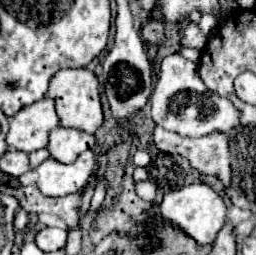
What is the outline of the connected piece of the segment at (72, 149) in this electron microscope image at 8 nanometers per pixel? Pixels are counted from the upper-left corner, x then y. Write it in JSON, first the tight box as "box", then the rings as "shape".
{"box":[49,127,95,163],"shape":[[[57,127],[49,135],[49,153],[53,159],[61,163],[73,163],[83,151],[91,149],[95,145],[95,137],[79,131],[79,129],[67,129],[67,127]]]}

